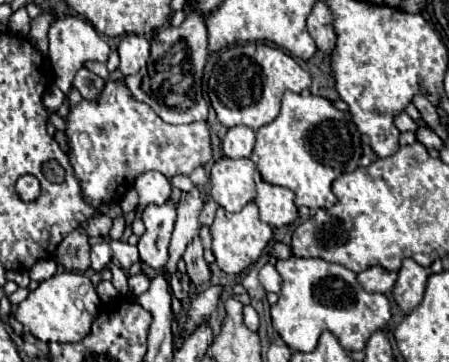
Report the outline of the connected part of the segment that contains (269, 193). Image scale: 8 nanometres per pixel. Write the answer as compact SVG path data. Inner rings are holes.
M257 177L257 197L255 205L259 207L261 221L269 223L271 227L283 227L297 219L297 207L293 203L295 193L287 187L271 185Z

